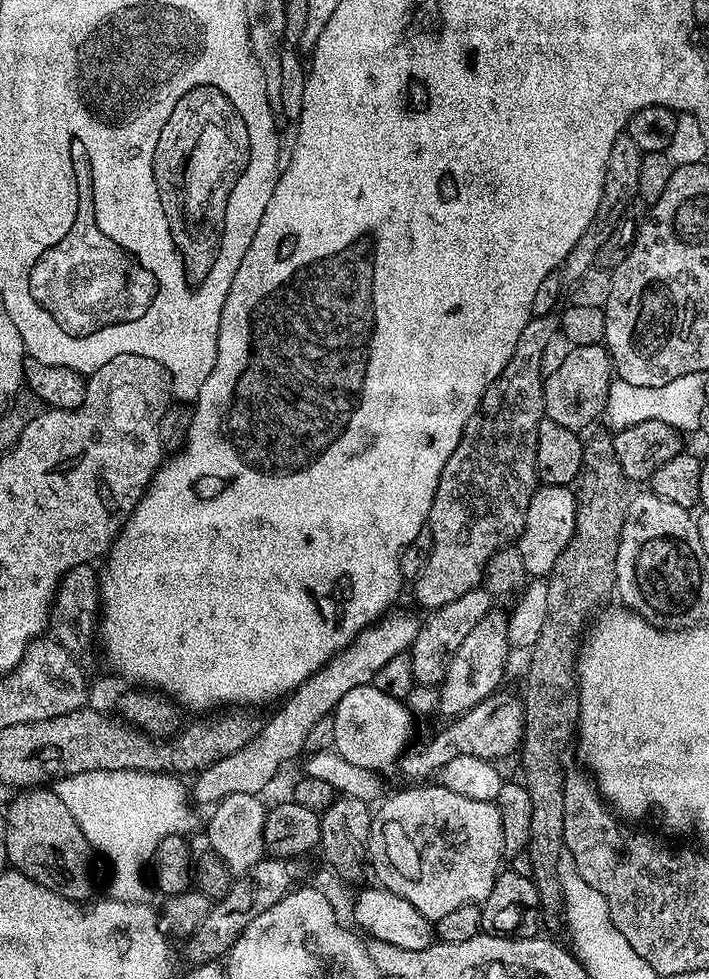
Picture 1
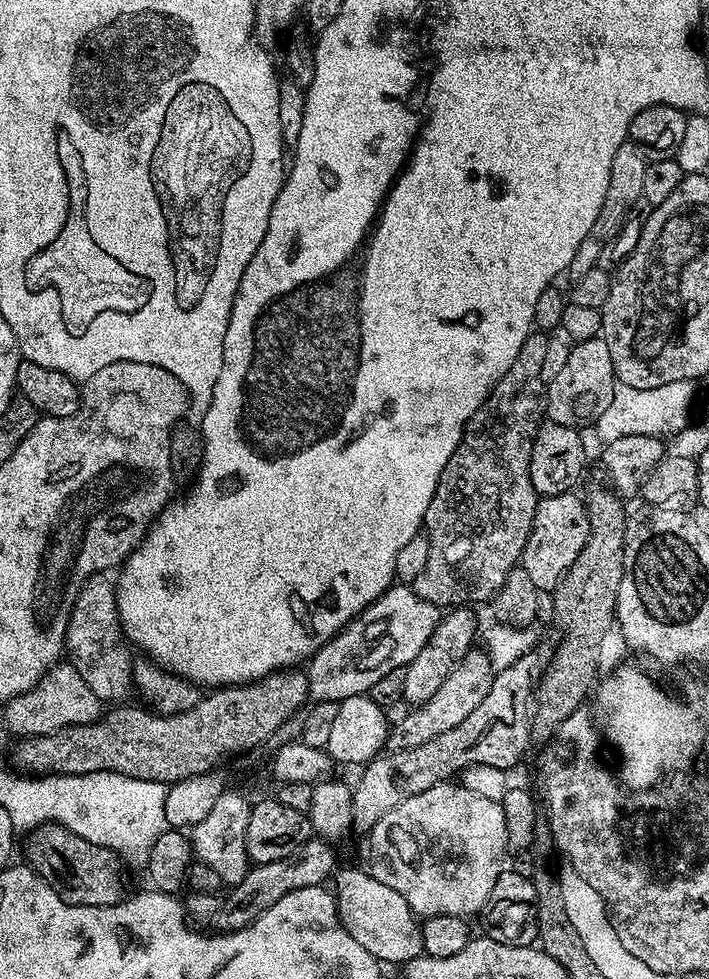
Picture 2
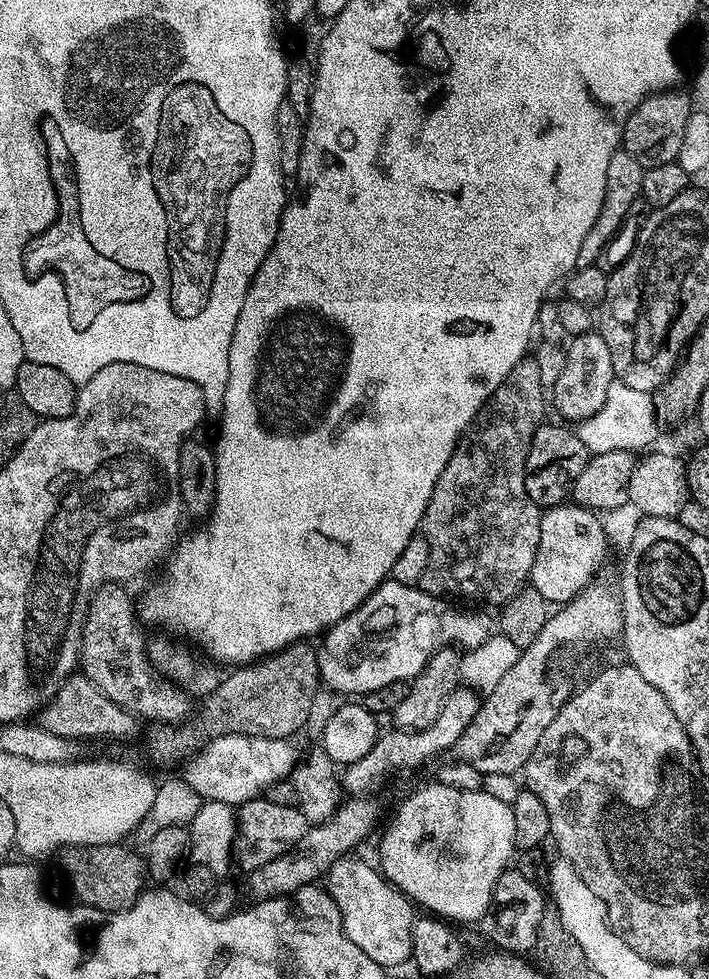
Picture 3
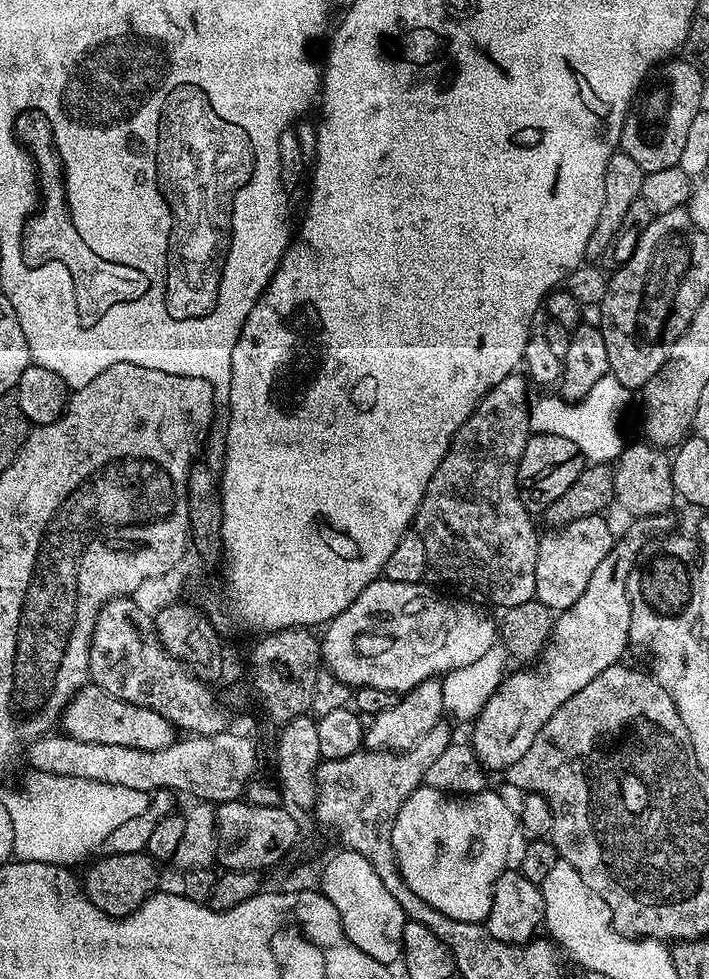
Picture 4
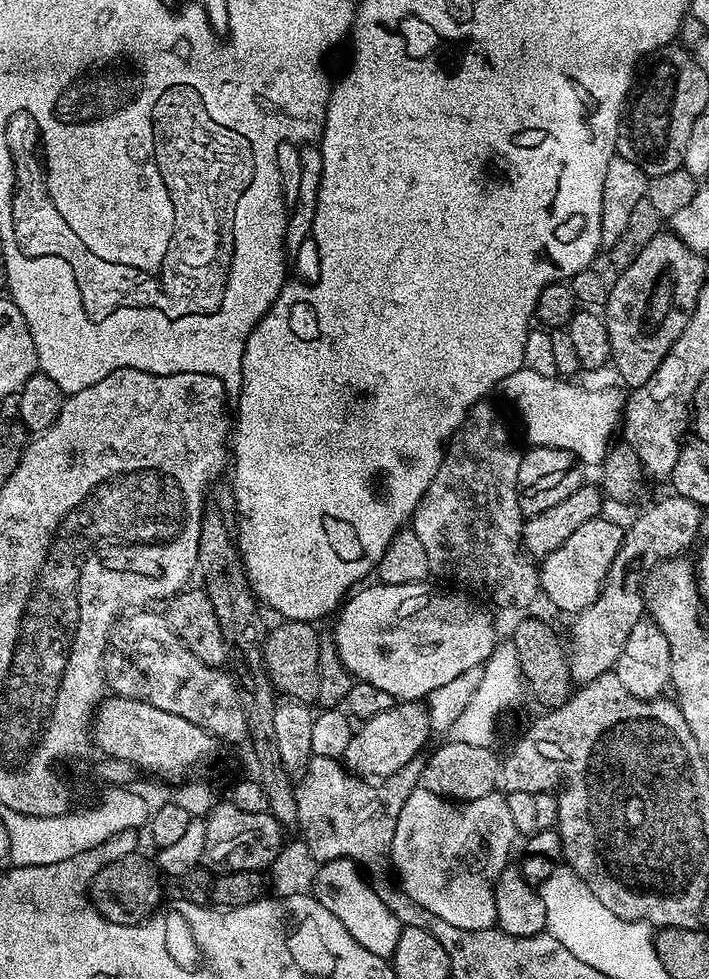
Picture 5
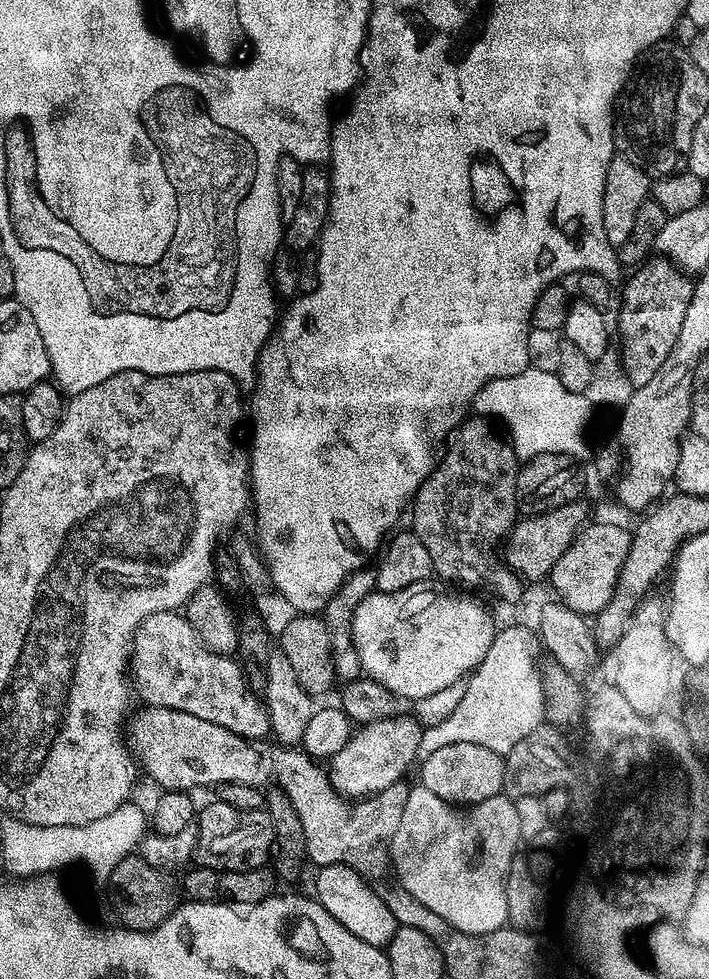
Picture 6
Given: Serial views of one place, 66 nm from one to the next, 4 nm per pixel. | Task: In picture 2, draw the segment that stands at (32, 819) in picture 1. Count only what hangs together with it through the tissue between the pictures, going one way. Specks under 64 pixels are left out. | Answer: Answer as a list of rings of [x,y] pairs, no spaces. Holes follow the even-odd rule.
[[[51,822],[40,825],[28,838],[28,845],[24,848],[27,863],[42,879],[49,881],[52,889],[68,904],[101,908],[114,906],[125,899],[126,864],[114,850],[86,842],[86,838]]]

